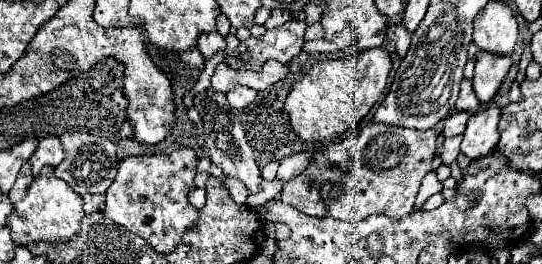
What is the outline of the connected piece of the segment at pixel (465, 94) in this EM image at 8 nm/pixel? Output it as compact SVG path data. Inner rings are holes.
M462 79L462 83L460 83L460 95L456 99L456 109L458 111L466 111L466 113L476 113L478 107L480 107L480 101L474 95L472 81L470 79Z

